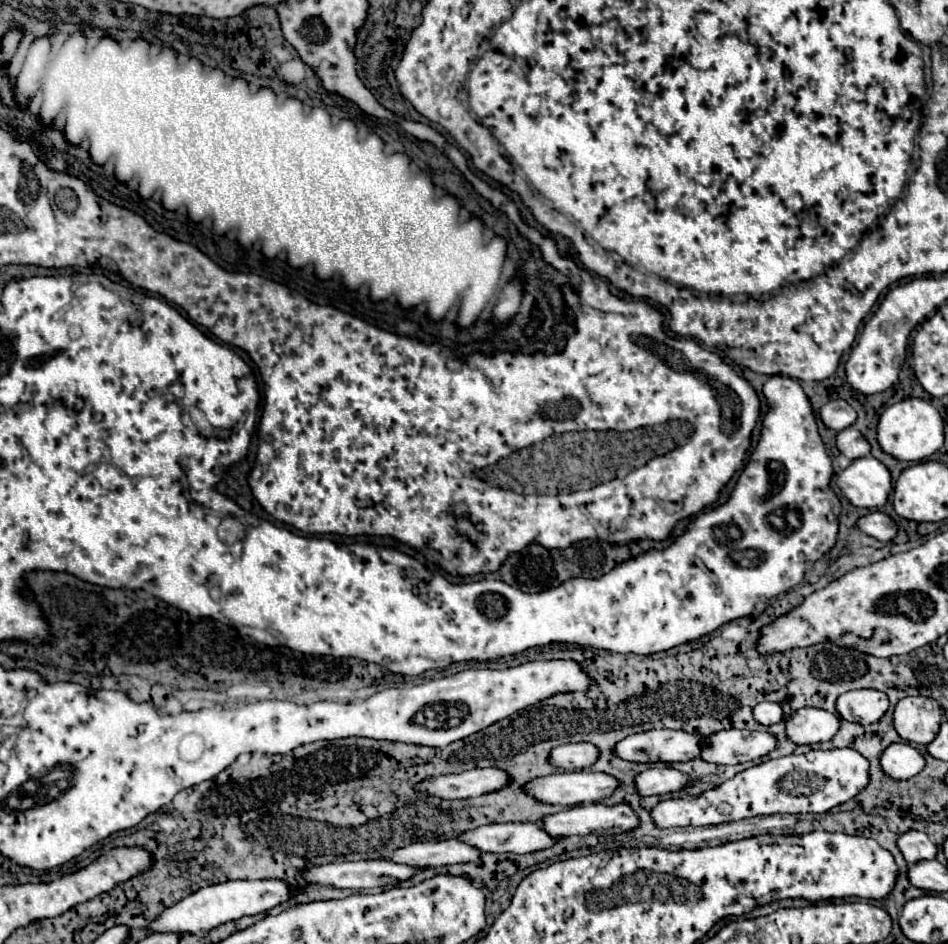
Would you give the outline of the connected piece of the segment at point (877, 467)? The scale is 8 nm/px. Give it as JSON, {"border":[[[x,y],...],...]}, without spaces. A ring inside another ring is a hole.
{"border":[[[867,454],[837,474],[837,486],[857,508],[883,508],[891,492],[891,474],[877,458]]]}

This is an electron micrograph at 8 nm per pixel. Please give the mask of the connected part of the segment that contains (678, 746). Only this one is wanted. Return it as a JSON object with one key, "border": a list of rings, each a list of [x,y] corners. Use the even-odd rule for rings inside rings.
{"border":[[[649,730],[615,744],[615,756],[631,762],[685,762],[699,756],[699,736],[681,730]]]}

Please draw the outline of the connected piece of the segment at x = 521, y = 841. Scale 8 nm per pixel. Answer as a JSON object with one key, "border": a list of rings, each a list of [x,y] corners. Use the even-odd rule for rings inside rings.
{"border":[[[523,822],[523,824],[495,824],[495,826],[479,826],[479,830],[467,830],[467,834],[459,834],[461,842],[467,842],[481,852],[515,852],[527,854],[535,850],[549,848],[557,842],[541,830],[539,824]]]}

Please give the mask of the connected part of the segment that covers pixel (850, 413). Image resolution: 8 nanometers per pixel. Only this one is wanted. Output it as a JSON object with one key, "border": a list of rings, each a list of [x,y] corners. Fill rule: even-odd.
{"border":[[[831,400],[819,410],[819,418],[827,428],[839,432],[839,430],[851,426],[855,422],[857,414],[845,400]]]}

